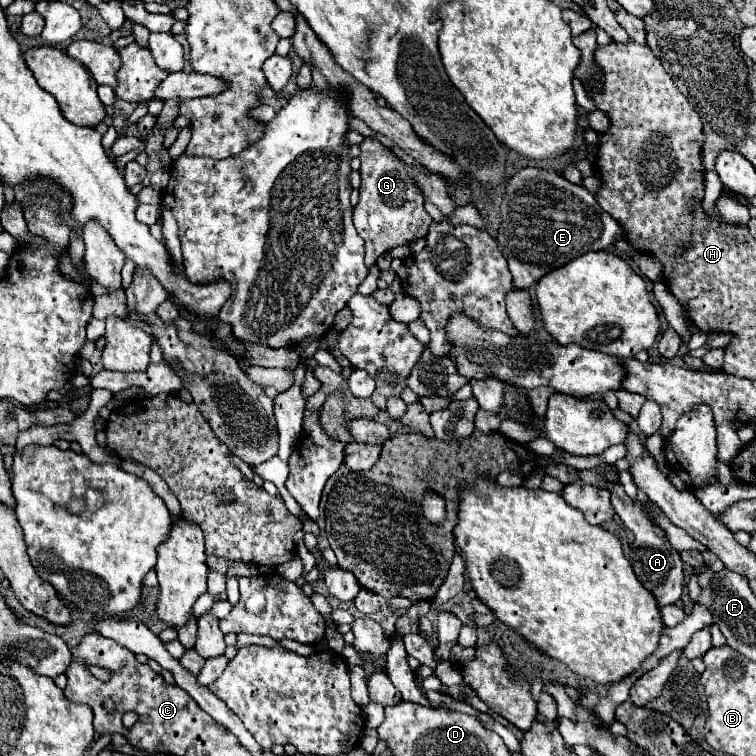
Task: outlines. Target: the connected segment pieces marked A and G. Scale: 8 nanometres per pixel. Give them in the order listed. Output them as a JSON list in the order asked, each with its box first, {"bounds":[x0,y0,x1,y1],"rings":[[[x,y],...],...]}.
[{"bounds":[611,486,683,606],"rings":[[[621,486],[619,488],[613,488],[611,490],[611,496],[613,496],[613,508],[615,508],[617,516],[635,534],[635,542],[631,544],[629,560],[631,560],[631,566],[633,566],[639,582],[649,592],[653,592],[653,596],[657,598],[659,606],[675,604],[683,596],[683,562],[681,562],[679,552],[669,544],[667,534],[663,532],[663,528],[659,528],[657,524],[653,524],[643,514],[641,504],[633,504],[633,500],[625,494],[625,490]]]},{"bounds":[353,138,433,268],"rings":[[[363,138],[361,148],[361,188],[359,202],[353,208],[353,224],[359,236],[365,240],[365,266],[371,268],[377,264],[377,258],[395,246],[411,244],[419,238],[425,238],[433,218],[427,214],[423,206],[423,196],[417,184],[409,180],[409,174],[397,164],[397,160],[389,154],[377,138]]]}]

